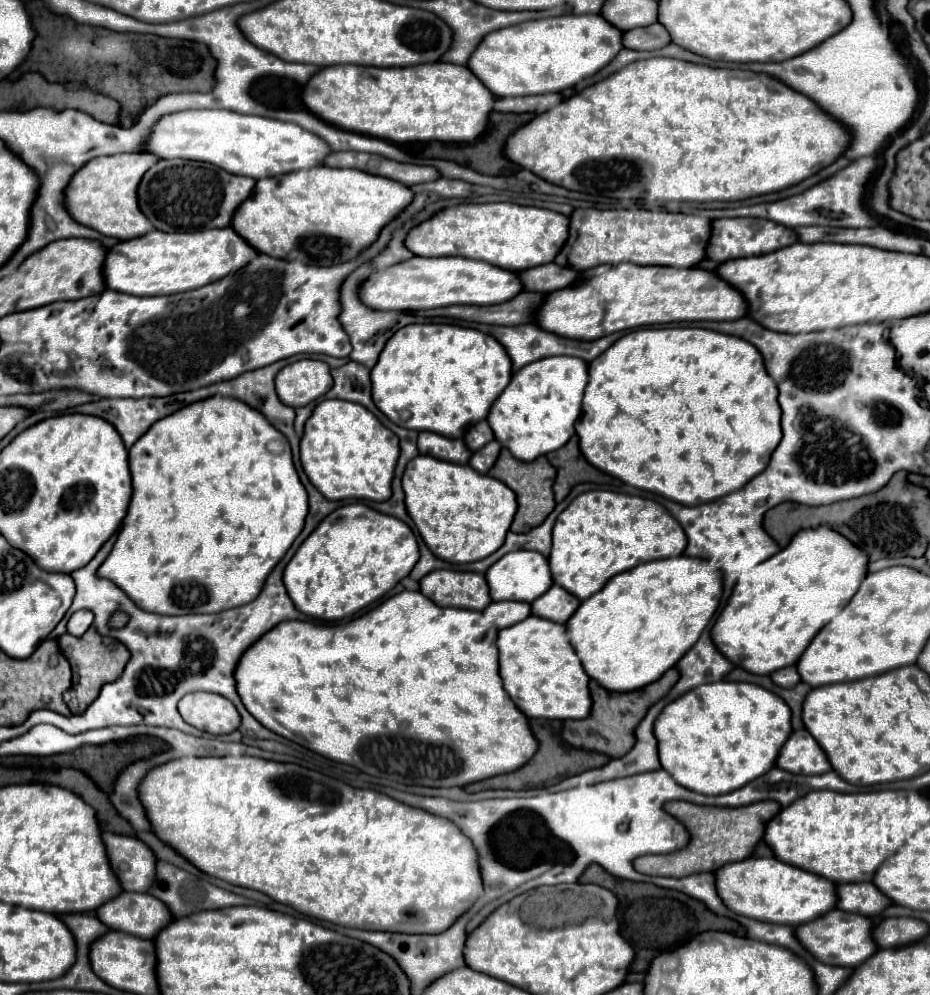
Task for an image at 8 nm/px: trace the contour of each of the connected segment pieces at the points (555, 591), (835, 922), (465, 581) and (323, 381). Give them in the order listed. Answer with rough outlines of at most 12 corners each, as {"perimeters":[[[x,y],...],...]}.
{"perimeters":[[[554,584],[530,606],[534,616],[564,624],[580,606]],[[832,912],[796,926],[816,960],[856,968],[876,944],[872,922]],[[434,570],[420,592],[446,608],[484,610],[482,574]],[[298,360],[276,376],[280,400],[300,408],[330,388],[330,366]]]}

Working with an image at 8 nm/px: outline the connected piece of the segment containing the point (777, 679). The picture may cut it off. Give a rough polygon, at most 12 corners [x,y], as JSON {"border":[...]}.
{"border":[[794,666],[776,670],[772,682],[792,688],[800,682]]}

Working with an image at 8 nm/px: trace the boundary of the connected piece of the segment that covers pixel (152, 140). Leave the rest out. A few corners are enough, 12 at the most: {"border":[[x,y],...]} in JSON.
{"border":[[182,110],[140,152],[254,180],[320,166],[322,138],[230,110]]}

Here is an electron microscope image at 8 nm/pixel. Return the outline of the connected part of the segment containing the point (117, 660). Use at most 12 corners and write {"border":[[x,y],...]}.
{"border":[[94,626],[64,634],[60,648],[78,670],[74,694],[84,712],[130,658],[120,640]]}

